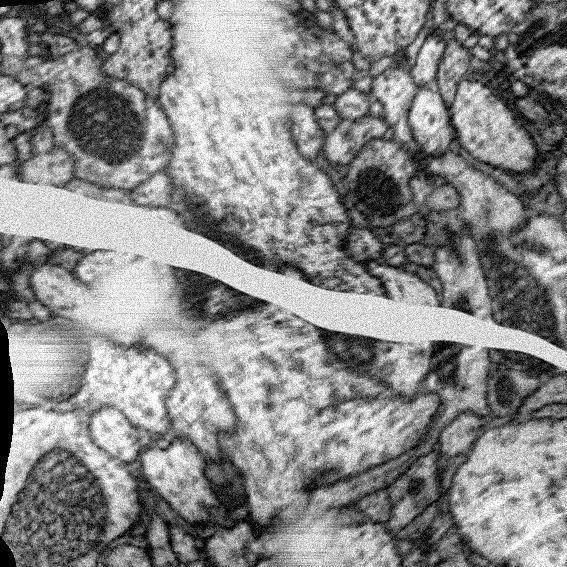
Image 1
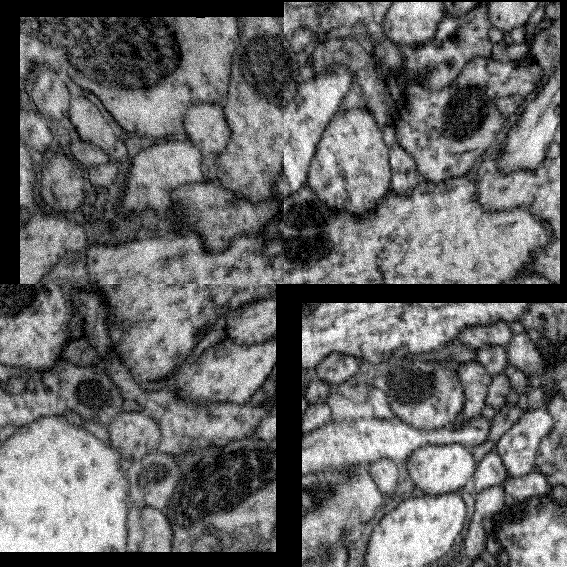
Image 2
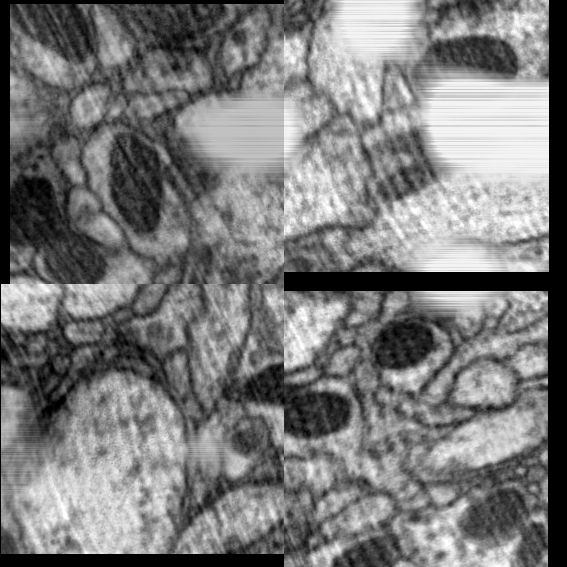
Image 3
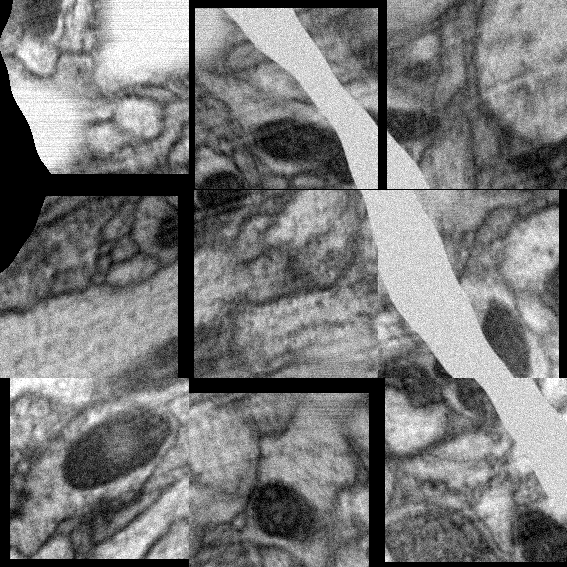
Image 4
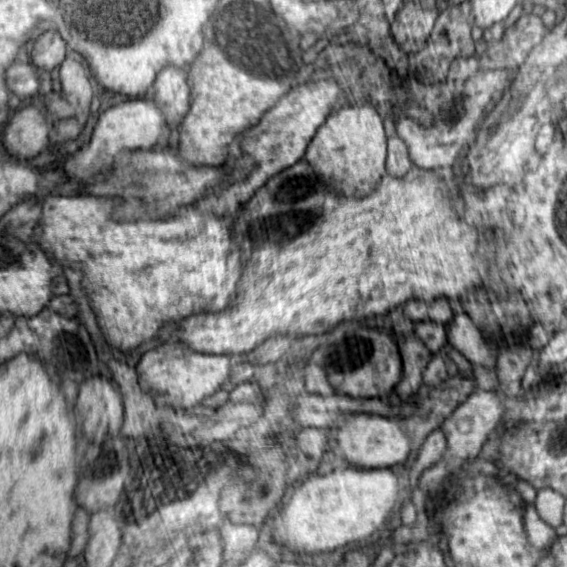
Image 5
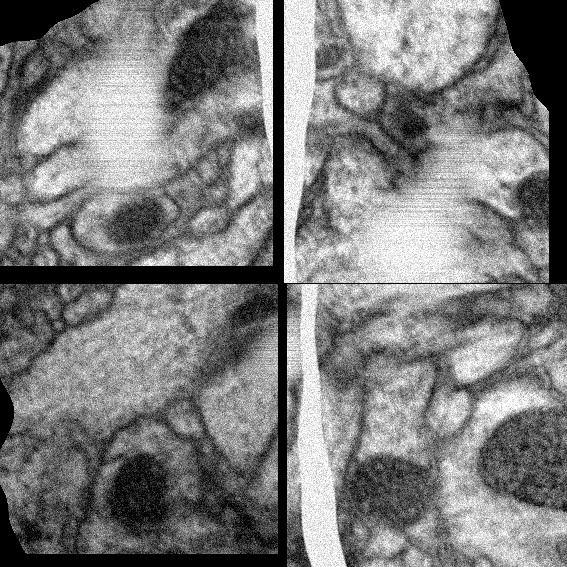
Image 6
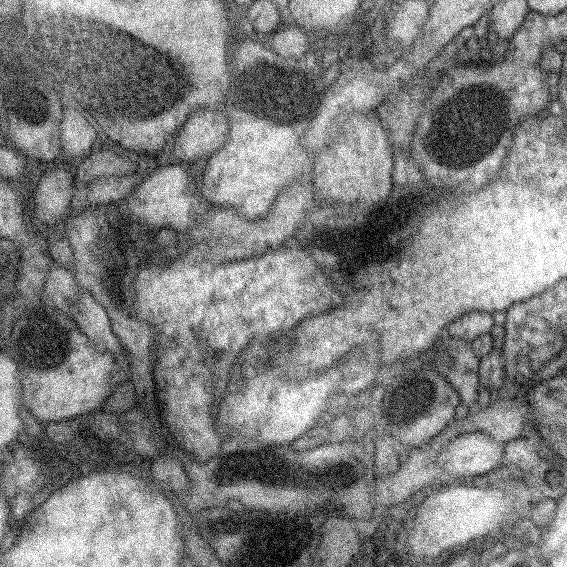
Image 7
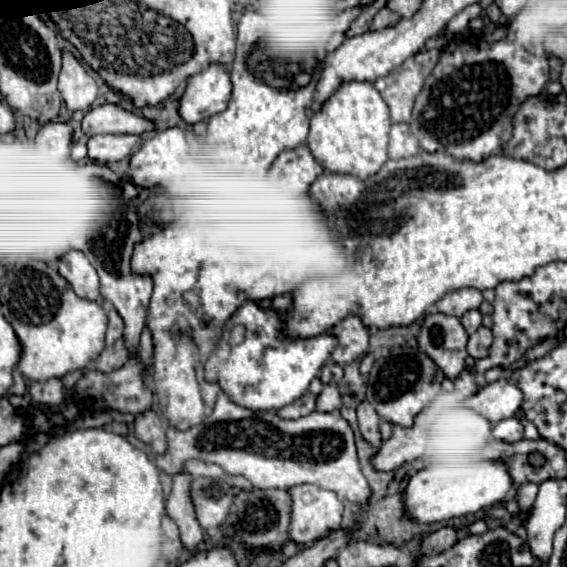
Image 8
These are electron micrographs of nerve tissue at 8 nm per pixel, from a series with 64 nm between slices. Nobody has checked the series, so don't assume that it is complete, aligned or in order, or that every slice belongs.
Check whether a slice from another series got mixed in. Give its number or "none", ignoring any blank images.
none

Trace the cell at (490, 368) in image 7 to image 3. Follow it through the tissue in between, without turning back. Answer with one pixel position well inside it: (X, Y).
(496, 305)

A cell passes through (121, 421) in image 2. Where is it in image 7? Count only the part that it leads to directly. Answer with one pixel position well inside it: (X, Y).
(169, 472)

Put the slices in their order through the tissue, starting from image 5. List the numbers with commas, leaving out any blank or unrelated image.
5, 2, 6, 1, 7, 8, 4, 3

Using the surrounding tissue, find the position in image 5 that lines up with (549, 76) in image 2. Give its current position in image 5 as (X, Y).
(524, 73)

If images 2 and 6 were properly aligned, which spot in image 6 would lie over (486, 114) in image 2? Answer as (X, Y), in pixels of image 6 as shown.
(118, 495)

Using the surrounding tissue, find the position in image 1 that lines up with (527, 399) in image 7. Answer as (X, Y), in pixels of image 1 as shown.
(376, 63)

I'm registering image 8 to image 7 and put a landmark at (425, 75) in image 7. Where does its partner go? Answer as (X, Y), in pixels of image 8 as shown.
(426, 51)

